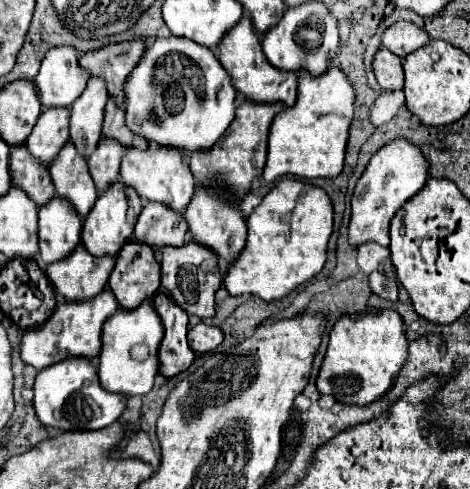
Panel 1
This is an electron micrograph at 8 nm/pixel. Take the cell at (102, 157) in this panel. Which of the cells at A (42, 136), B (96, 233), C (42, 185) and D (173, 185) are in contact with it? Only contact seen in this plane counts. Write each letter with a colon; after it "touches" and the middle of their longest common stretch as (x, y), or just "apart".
A: apart
B: touches (109, 187)
C: apart
D: touches (120, 164)

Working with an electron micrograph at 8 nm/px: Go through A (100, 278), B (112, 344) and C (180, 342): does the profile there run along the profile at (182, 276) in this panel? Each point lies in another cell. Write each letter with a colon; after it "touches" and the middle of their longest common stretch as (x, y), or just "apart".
A: apart
B: apart
C: touches (174, 303)

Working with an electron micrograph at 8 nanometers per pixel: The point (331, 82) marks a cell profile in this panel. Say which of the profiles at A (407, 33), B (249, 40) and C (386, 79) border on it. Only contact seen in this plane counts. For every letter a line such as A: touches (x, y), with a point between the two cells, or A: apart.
A: apart
B: touches (296, 93)
C: apart

